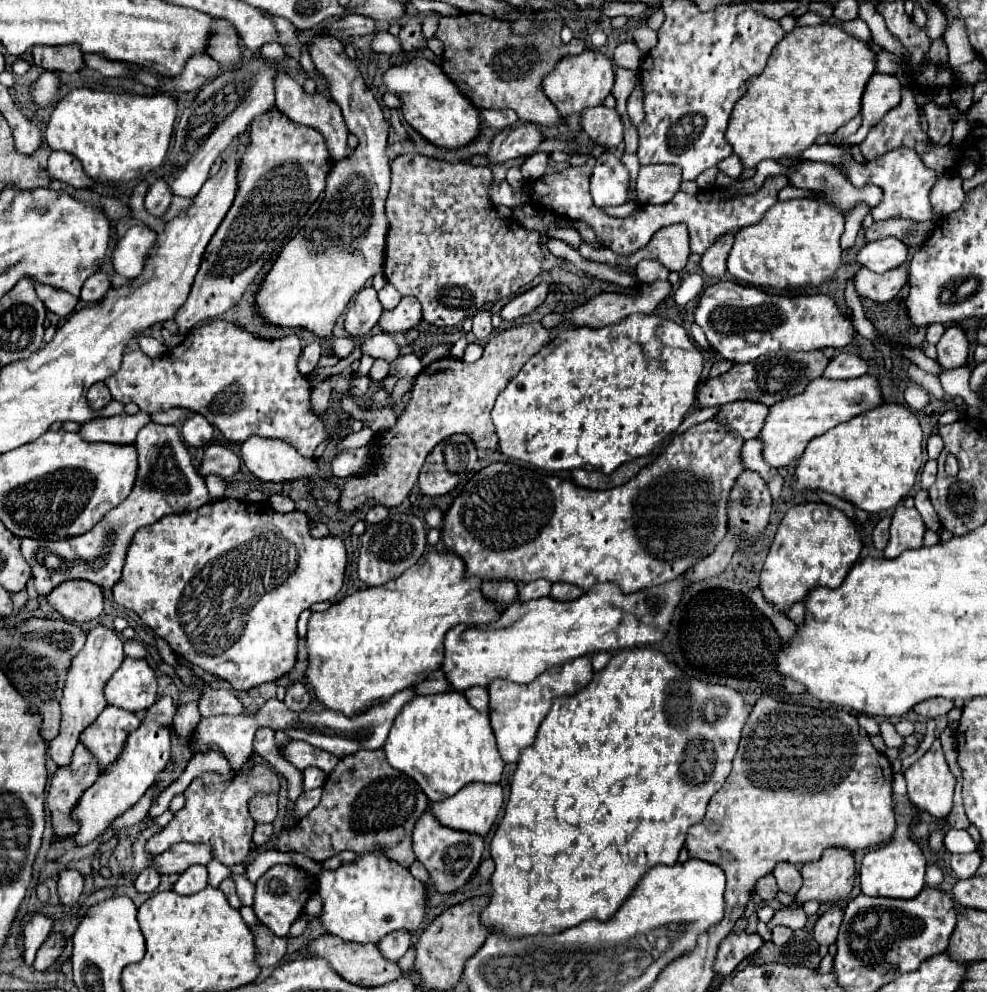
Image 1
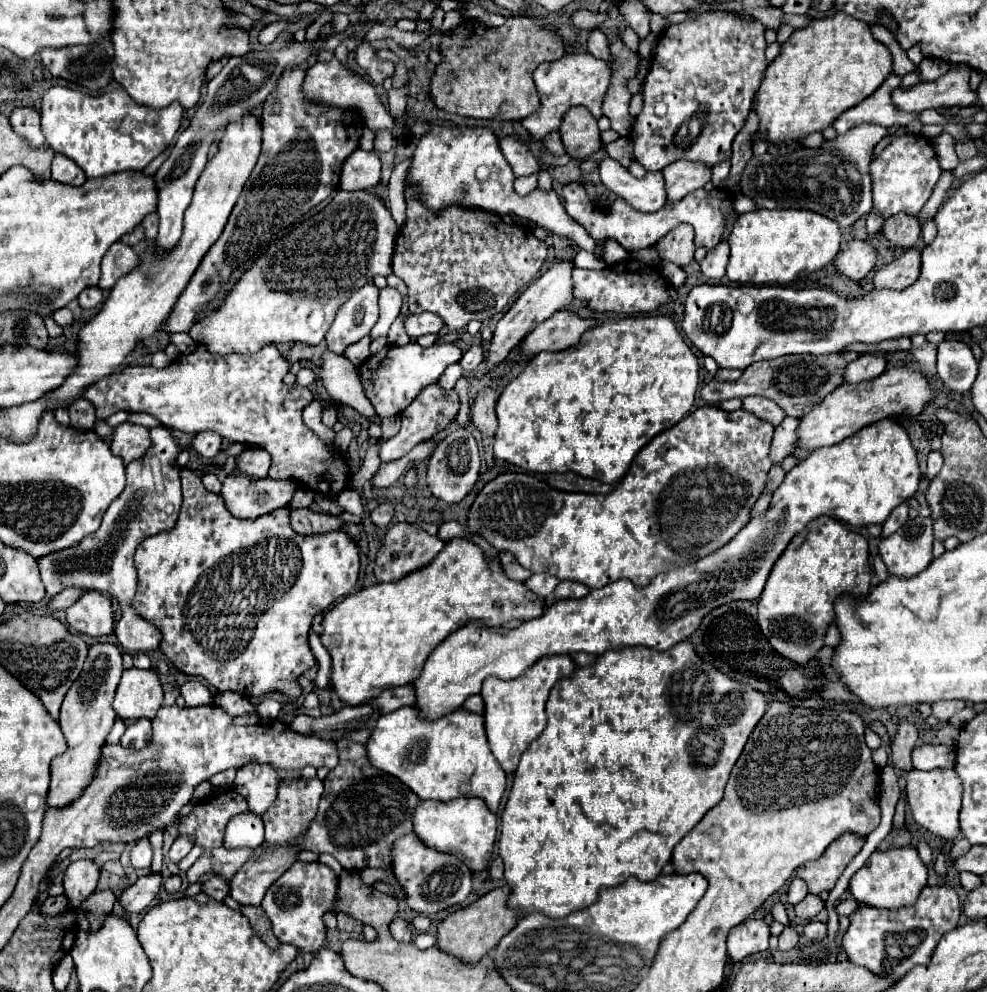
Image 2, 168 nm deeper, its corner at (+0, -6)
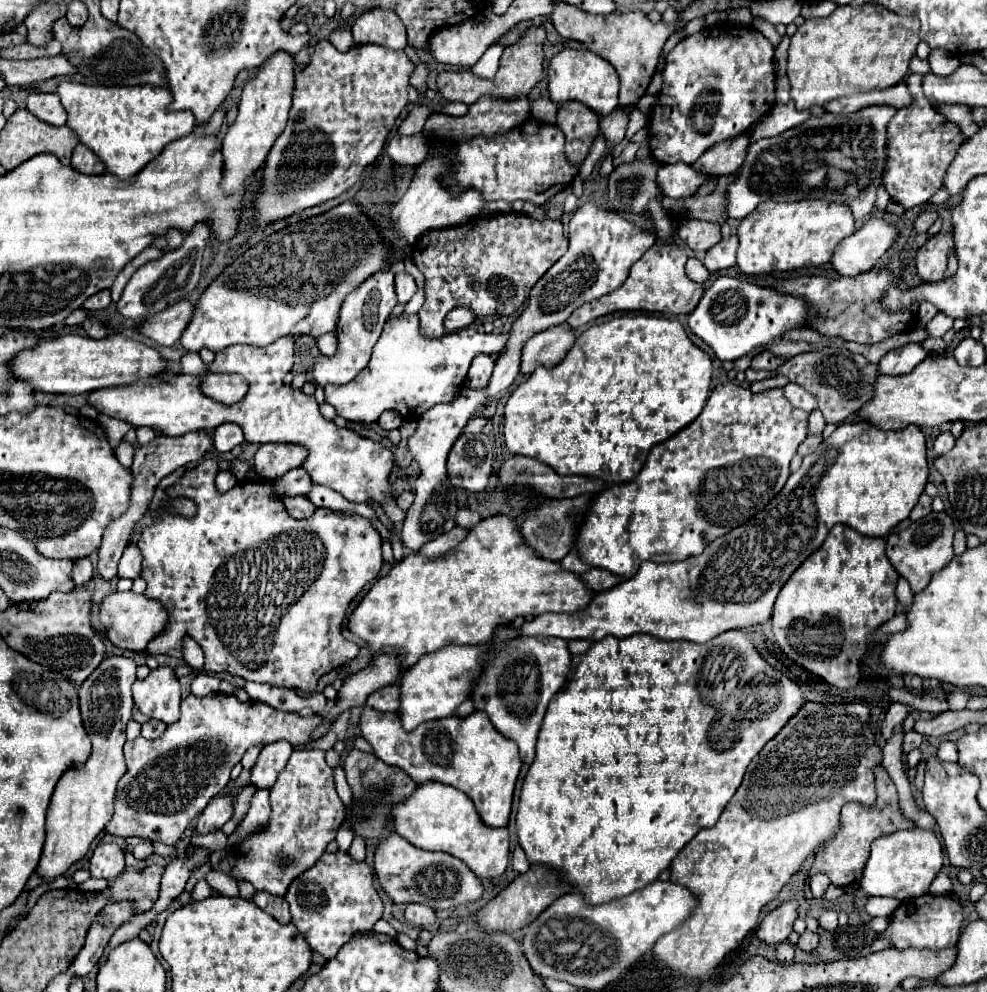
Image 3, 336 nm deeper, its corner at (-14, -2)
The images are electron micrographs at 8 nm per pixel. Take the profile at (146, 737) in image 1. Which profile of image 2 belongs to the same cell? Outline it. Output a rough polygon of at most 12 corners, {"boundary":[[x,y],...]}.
{"boundary":[[142,718],[126,728],[120,746],[142,750],[152,740],[152,722]]}

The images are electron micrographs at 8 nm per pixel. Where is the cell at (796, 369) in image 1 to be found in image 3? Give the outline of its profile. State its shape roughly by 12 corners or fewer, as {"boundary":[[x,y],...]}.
{"boundary":[[846,348],[790,358],[780,374],[840,424],[872,400],[878,364]]}

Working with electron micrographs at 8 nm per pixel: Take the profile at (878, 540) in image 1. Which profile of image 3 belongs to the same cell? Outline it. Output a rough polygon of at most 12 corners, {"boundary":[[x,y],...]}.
{"boundary":[[924,492],[910,514],[918,520],[932,512],[932,498]]}

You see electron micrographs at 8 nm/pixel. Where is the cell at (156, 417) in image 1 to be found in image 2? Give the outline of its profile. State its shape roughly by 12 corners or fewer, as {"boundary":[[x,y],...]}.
{"boundary":[[132,413],[127,420],[148,429],[161,425],[148,413]]}

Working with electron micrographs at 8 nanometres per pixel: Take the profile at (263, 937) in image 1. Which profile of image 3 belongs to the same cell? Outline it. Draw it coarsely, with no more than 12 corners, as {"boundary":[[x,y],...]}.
{"boundary":[[256,892],[256,902],[280,924],[290,922],[286,898]]}

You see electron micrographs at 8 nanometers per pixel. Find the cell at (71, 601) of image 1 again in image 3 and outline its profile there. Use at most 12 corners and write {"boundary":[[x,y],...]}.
{"boundary":[[114,592],[100,608],[110,642],[146,650],[168,624],[160,600]]}

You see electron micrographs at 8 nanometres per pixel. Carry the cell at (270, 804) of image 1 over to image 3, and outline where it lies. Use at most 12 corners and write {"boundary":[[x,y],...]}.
{"boundary":[[280,740],[262,748],[252,766],[252,784],[272,788],[292,744]]}

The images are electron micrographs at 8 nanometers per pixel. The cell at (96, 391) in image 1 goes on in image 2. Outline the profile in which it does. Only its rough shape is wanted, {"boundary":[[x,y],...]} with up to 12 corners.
{"boundary":[[78,398],[70,406],[70,426],[92,430],[94,404]]}

